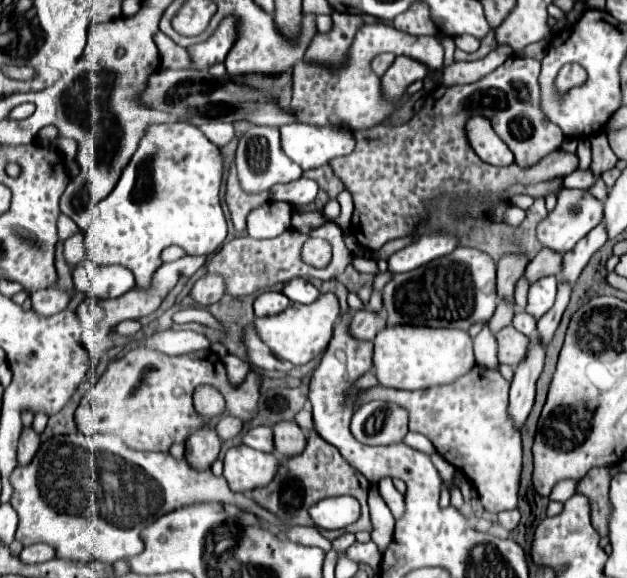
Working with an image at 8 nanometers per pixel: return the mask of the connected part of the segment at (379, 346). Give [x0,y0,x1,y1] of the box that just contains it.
[374,326,474,390]

